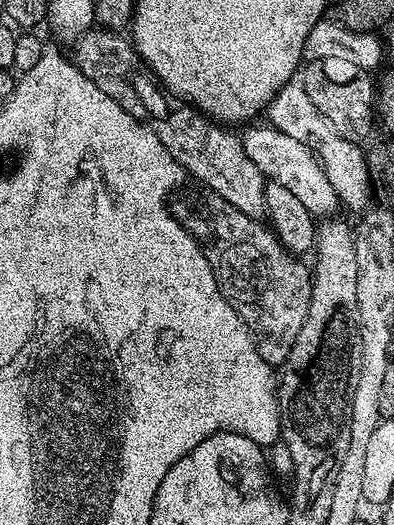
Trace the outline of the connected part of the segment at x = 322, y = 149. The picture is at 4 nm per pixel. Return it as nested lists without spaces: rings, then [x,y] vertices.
[[[303,82],[287,83],[268,104],[267,115],[267,122],[271,126],[286,133],[286,137],[294,137],[294,141],[300,141],[302,145],[306,145],[311,151],[316,152],[330,185],[334,185],[336,195],[345,208],[360,207],[359,209],[364,209],[369,206],[368,159],[364,156],[363,146],[360,143],[352,143],[346,137],[339,135],[334,129],[334,125],[330,125],[330,121],[326,121],[326,117],[322,117],[322,113],[318,113],[314,101],[310,101],[310,97],[306,93]]]

